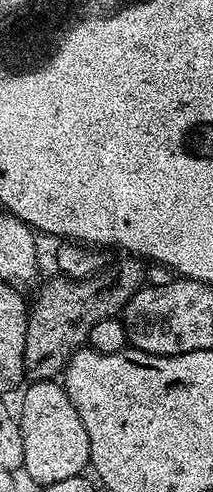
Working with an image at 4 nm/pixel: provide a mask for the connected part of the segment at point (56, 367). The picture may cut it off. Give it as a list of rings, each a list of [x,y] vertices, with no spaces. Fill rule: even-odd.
[[[125,259],[118,269],[110,268],[108,271],[102,272],[96,277],[86,277],[84,281],[75,281],[72,279],[57,279],[61,281],[49,281],[45,285],[45,290],[37,297],[37,302],[32,302],[31,308],[29,310],[29,322],[27,323],[27,343],[25,344],[25,371],[26,374],[33,381],[51,381],[60,378],[64,374],[65,370],[69,368],[69,362],[72,361],[73,356],[77,354],[77,350],[82,348],[88,342],[91,331],[95,327],[95,323],[103,323],[103,319],[111,319],[112,317],[117,317],[118,314],[124,310],[125,305],[130,299],[137,294],[138,289],[142,288],[146,284],[147,278],[145,278],[146,266],[142,264],[140,260],[137,259]]]

